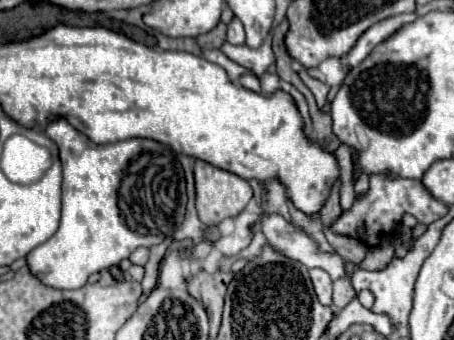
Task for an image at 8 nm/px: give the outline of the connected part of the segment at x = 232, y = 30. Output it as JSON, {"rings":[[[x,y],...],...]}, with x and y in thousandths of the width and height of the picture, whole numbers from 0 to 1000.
{"rings":[[[513,50],[513,62],[500,74],[500,121],[509,132],[535,132],[540,126],[540,91],[535,91],[535,74],[522,50]]]}

